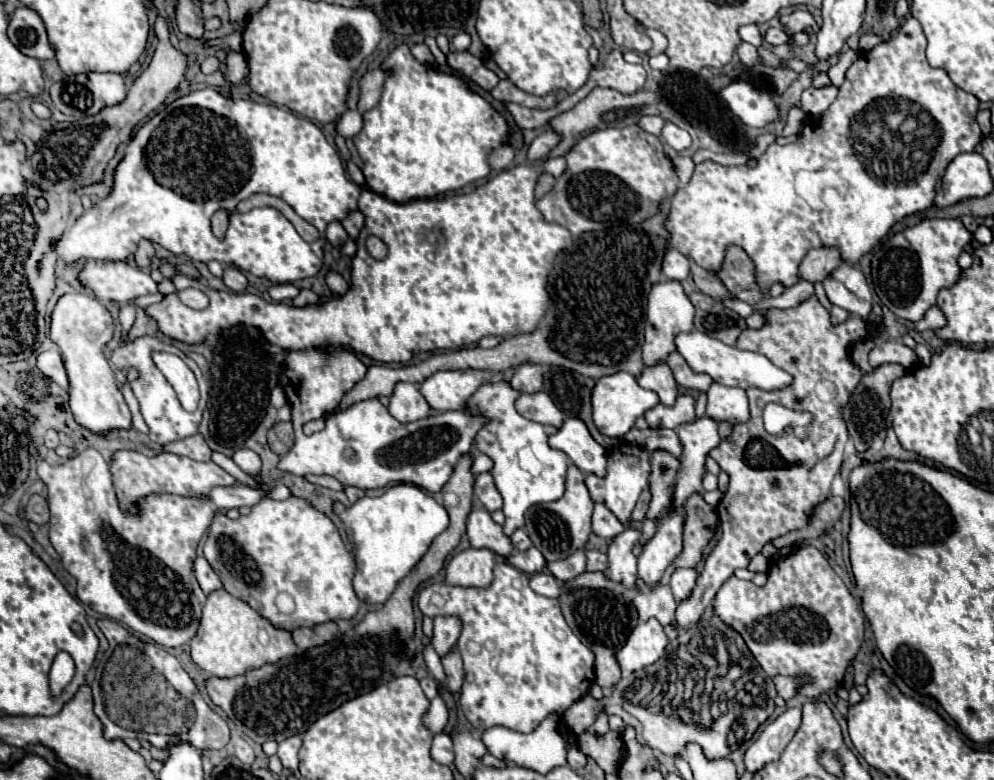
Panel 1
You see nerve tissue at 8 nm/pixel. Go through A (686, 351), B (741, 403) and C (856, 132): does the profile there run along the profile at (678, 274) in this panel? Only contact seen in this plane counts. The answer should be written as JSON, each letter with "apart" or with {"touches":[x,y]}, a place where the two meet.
{"A":"apart","B":"apart","C":{"touches":[679,251]}}

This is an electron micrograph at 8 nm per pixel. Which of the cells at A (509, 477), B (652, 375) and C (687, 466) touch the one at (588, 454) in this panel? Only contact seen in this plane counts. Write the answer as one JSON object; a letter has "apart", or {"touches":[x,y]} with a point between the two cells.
{"A":{"touches":[557,449]},"B":"apart","C":"apart"}

